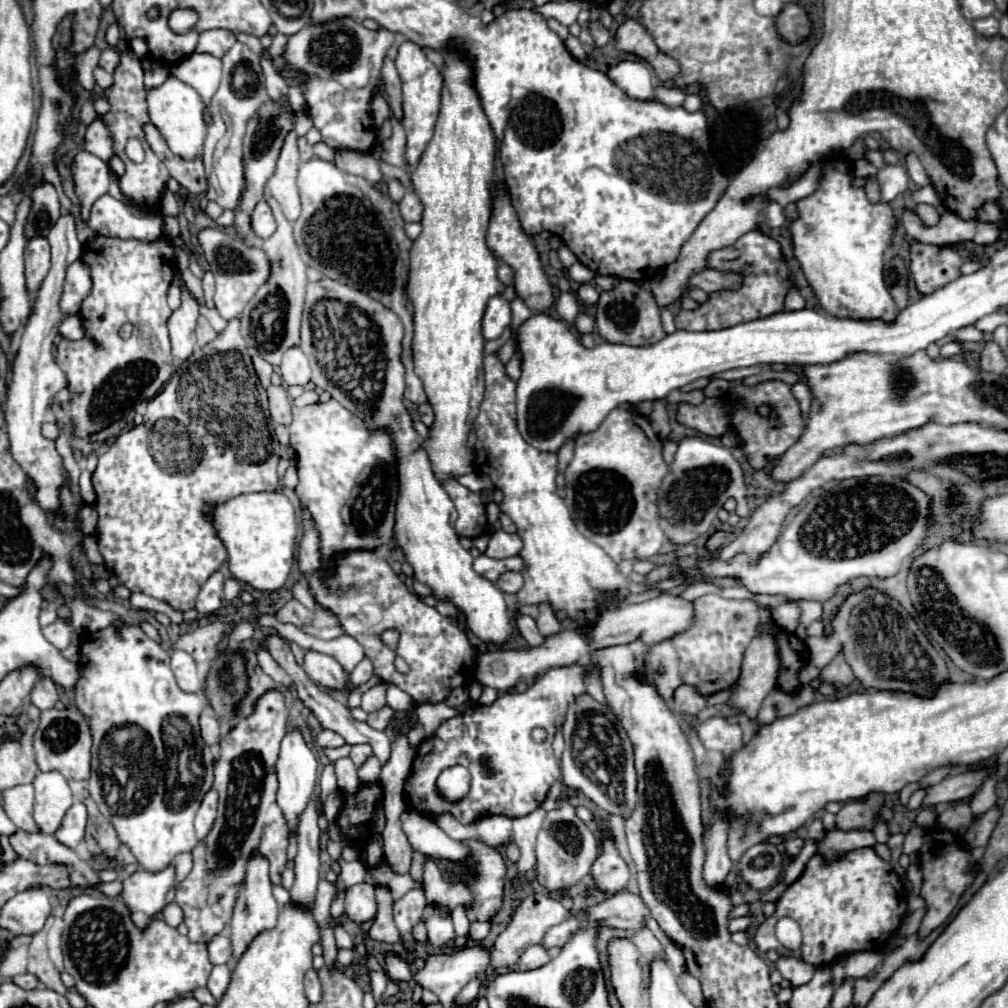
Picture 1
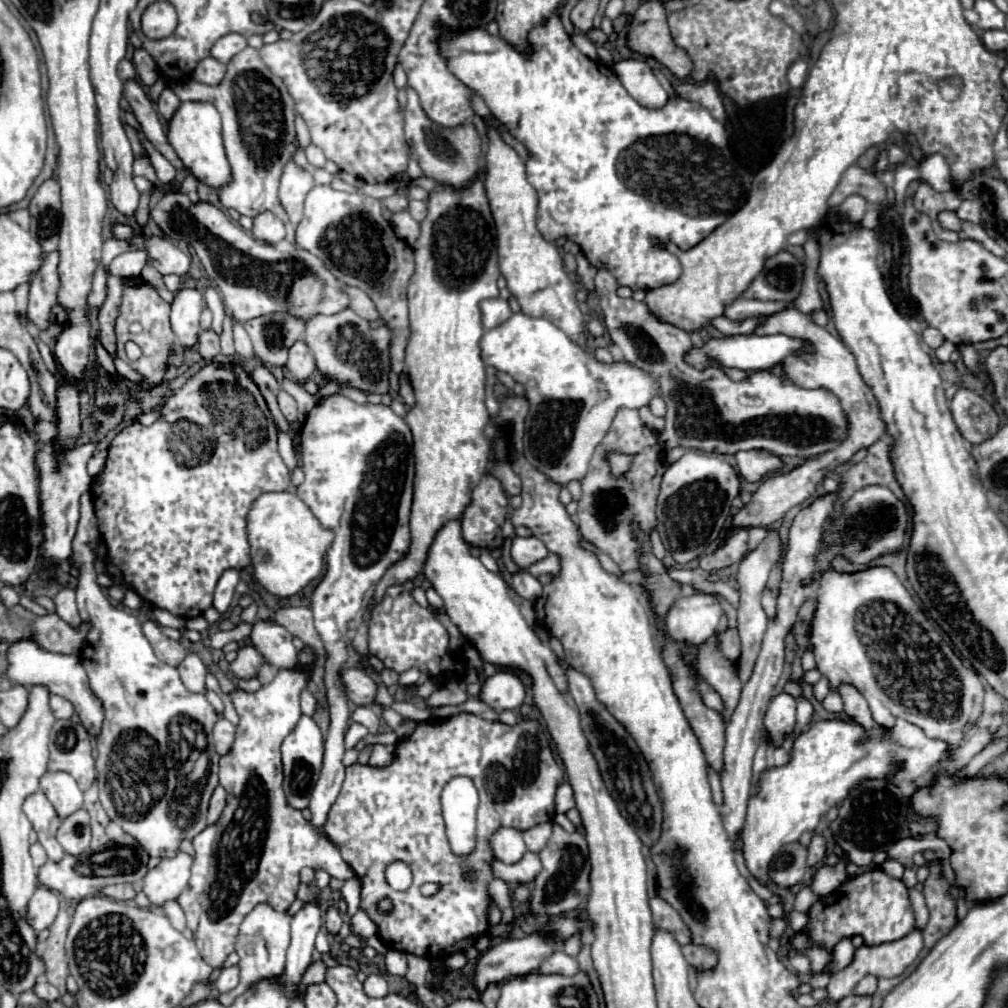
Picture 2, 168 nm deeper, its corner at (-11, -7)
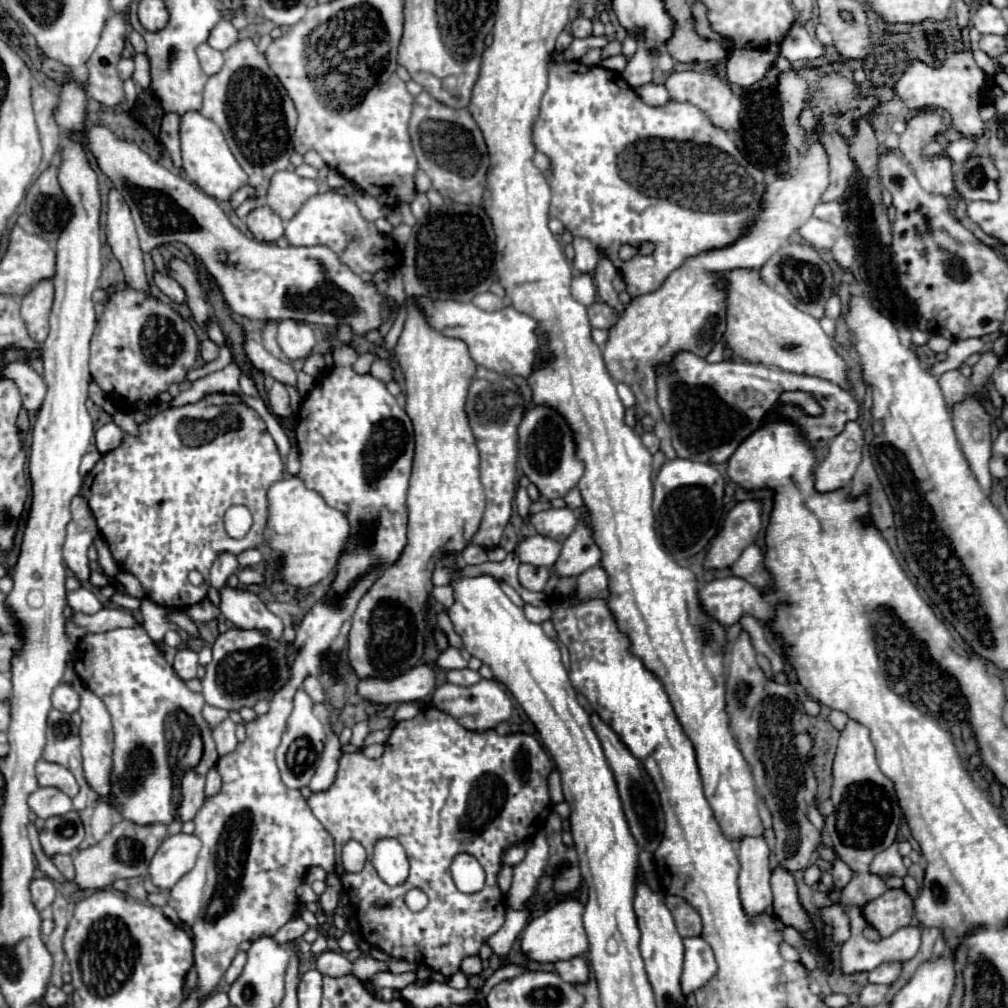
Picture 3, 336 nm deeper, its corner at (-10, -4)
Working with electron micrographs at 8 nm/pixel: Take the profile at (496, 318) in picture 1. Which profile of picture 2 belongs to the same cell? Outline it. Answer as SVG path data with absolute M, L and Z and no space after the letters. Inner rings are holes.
M490 298L480 302L480 312L482 312L482 324L484 328L494 328L506 322L512 316L512 310L506 300L502 298Z

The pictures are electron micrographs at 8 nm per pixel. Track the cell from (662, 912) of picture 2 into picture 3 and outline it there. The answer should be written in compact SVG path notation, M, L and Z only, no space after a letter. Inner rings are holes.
M667 895L665 903L667 903L667 907L675 919L677 931L685 939L701 935L701 917L693 911L693 907L689 907L689 903L685 903L685 899L675 897L675 895Z

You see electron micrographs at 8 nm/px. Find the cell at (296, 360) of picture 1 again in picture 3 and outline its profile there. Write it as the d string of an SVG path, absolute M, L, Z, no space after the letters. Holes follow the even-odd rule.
M281 321L277 325L277 343L281 351L287 355L287 359L297 361L311 355L315 347L315 335L313 329L307 323L297 321Z

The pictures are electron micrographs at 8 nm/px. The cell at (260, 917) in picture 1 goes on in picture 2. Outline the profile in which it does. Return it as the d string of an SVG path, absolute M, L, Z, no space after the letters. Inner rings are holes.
M258 904L242 922L240 936L236 940L236 954L240 956L240 984L218 996L218 1000L224 1006L230 1006L234 998L242 996L246 990L250 990L254 984L262 980L278 982L284 974L286 964L286 948L290 944L290 914L288 912L276 912L268 904Z

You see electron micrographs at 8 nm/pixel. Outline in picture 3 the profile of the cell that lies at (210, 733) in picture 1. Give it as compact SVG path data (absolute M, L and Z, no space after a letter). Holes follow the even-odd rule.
M231 719L221 721L215 729L213 729L213 739L217 745L219 755L227 755L229 751L235 749L237 745L237 737L235 737L235 723Z

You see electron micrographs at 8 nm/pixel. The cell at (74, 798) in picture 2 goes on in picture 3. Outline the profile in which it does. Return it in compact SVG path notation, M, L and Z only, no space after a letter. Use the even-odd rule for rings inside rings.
M43 759L37 763L37 781L41 787L55 787L69 795L71 799L79 793L79 785L69 769L57 763L47 763Z

